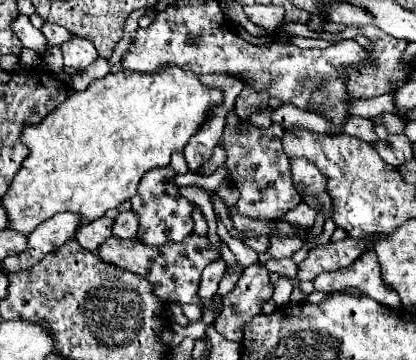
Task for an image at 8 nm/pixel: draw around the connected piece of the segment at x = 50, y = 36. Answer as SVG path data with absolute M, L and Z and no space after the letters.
M45 22L45 24L41 26L41 32L43 32L43 36L47 38L47 42L49 42L49 44L55 44L55 46L63 44L63 40L71 36L69 30L61 28L59 24L49 24L49 22Z

